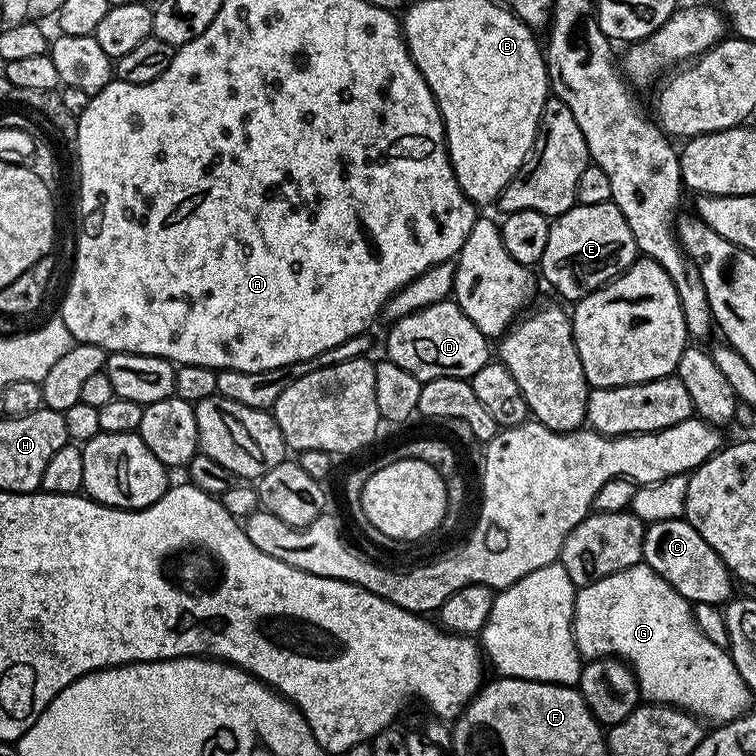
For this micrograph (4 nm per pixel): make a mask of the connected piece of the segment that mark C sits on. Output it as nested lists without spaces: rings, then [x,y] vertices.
[[[687,518],[654,521],[645,527],[643,563],[651,566],[662,578],[666,578],[666,582],[670,582],[670,586],[674,586],[674,590],[678,590],[678,594],[682,594],[682,598],[693,605],[723,606],[733,599],[732,572],[726,562],[718,558],[714,546],[710,546],[710,542],[706,542],[706,538],[702,538],[702,534],[698,534],[698,530],[690,526]]]

